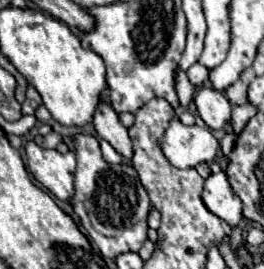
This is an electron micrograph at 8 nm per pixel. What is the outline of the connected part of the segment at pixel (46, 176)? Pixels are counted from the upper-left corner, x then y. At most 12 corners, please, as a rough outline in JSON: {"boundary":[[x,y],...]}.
{"boundary":[[27,142],[27,166],[59,200],[73,196],[75,154]]}

